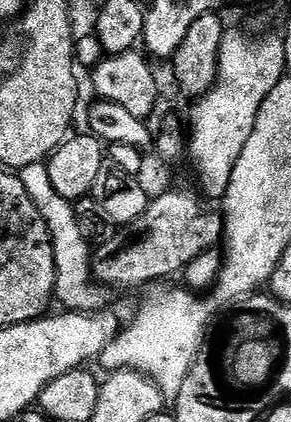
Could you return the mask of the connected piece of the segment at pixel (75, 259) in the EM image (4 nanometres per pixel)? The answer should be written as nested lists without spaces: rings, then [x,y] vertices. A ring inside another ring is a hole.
[[[46,163],[30,164],[25,166],[19,173],[18,178],[29,190],[29,198],[37,206],[41,218],[47,224],[47,229],[53,242],[53,254],[55,255],[55,295],[56,301],[63,303],[62,307],[77,312],[98,312],[106,309],[107,295],[106,287],[93,282],[91,275],[92,249],[87,249],[87,240],[75,221],[76,205],[72,201],[61,198],[57,190],[53,190],[53,184],[49,182],[49,170]]]

